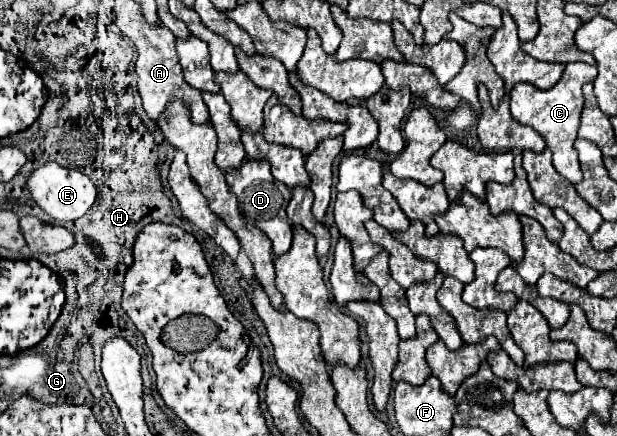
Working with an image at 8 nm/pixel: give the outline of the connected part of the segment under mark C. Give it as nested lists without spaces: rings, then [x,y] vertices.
[[[572,62],[566,66],[562,78],[556,82],[554,88],[550,90],[538,90],[532,84],[522,84],[518,82],[514,86],[514,90],[510,92],[510,112],[512,116],[526,126],[532,126],[538,134],[542,134],[542,138],[546,140],[546,146],[552,150],[554,154],[554,168],[572,184],[582,180],[582,172],[580,172],[580,164],[578,164],[578,154],[574,148],[574,140],[576,140],[576,132],[580,126],[580,114],[582,114],[582,106],[584,106],[584,94],[582,94],[582,86],[586,82],[594,82],[596,78],[596,66],[590,66],[586,62]]]

